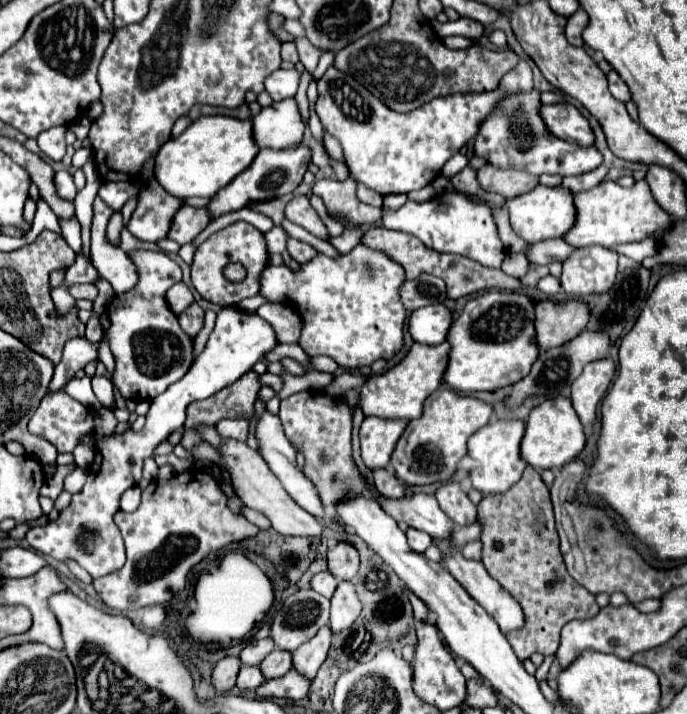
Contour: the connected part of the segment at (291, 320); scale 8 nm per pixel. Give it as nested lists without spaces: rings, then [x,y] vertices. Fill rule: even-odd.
[[[264,304],[258,310],[258,316],[266,318],[278,332],[278,340],[282,344],[298,344],[302,332],[302,318],[300,314],[286,304]]]

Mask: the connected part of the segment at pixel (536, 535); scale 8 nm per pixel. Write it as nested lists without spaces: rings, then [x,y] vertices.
[[[528,466],[508,492],[488,494],[478,504],[478,518],[484,522],[482,532],[482,564],[524,608],[526,624],[520,630],[508,632],[520,660],[530,658],[534,652],[544,656],[554,654],[560,644],[560,630],[570,620],[588,620],[600,612],[596,596],[580,586],[566,570],[560,554],[560,538],[554,526],[554,512],[550,492],[540,472]]]

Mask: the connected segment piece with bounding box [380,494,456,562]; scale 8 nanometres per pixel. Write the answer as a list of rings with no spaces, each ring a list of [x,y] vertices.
[[[414,494],[412,498],[402,498],[402,500],[386,500],[380,498],[380,504],[386,514],[390,514],[396,522],[406,522],[410,528],[424,530],[432,536],[432,544],[424,553],[425,556],[435,562],[441,560],[440,550],[436,540],[444,540],[452,534],[454,522],[440,510],[438,502],[434,496],[428,494]]]

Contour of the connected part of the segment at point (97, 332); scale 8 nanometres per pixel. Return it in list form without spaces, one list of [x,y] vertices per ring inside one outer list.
[[[92,310],[92,316],[86,323],[85,337],[92,343],[98,343],[103,336],[103,328],[97,318],[95,312]]]

